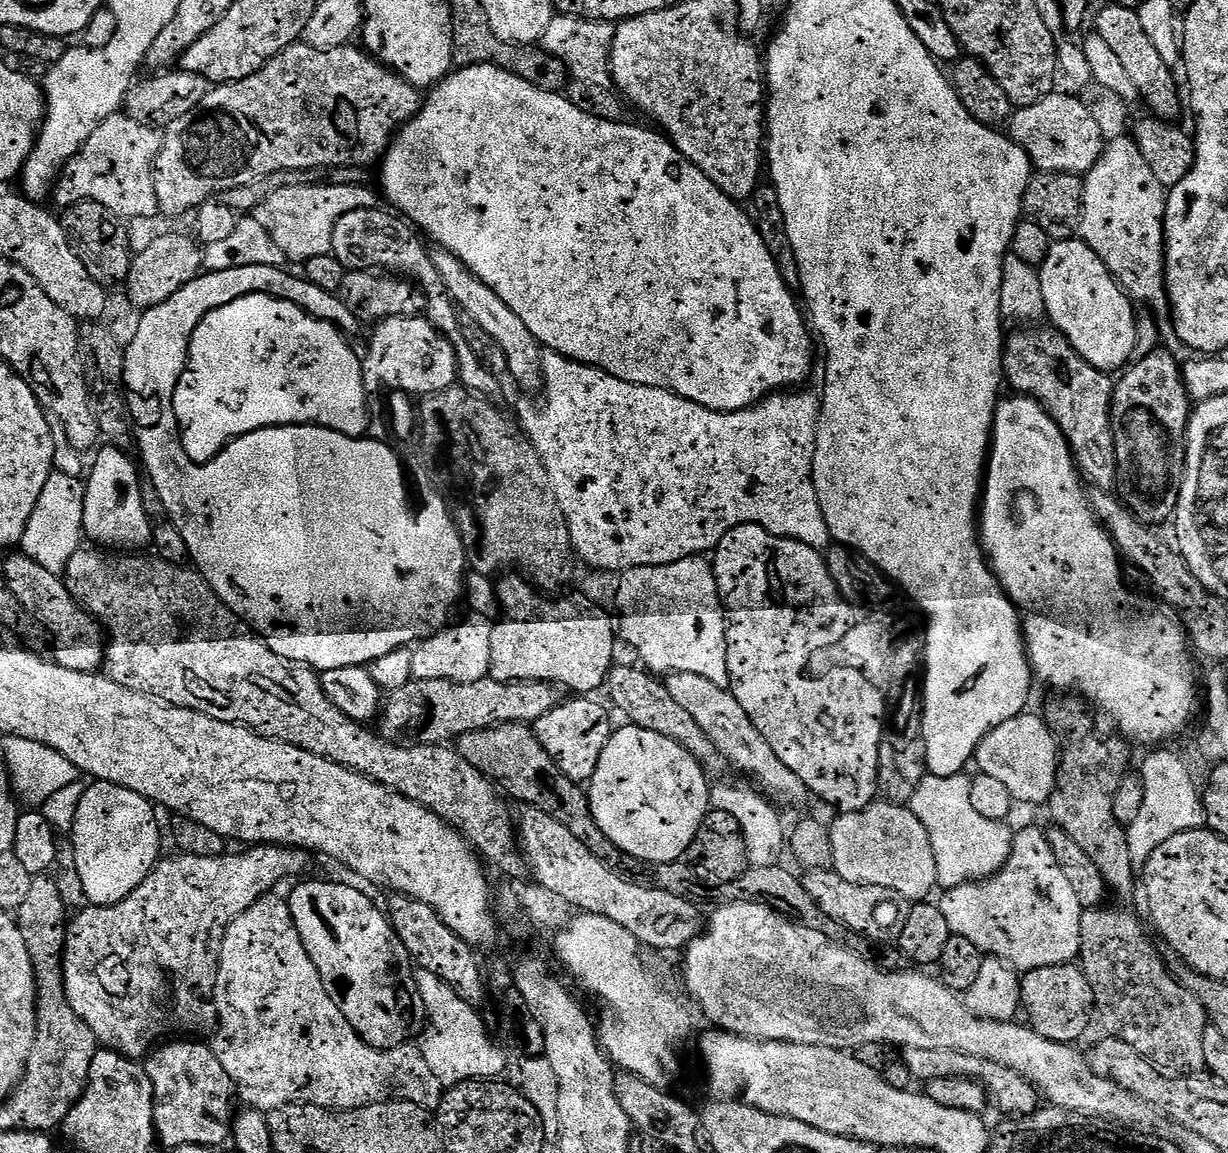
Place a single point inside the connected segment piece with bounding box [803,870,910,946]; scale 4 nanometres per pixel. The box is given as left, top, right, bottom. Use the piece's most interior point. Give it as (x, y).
(880, 915)

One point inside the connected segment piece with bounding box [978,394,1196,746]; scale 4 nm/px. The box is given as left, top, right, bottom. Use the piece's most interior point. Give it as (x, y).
(1056, 561)

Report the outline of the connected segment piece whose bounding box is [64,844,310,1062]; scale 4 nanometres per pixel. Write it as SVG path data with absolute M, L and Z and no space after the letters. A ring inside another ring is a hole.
M261 844L247 849L245 856L215 856L214 858L198 858L197 856L186 856L176 854L173 860L161 859L160 863L152 869L152 873L126 897L117 904L106 904L103 906L87 906L71 917L64 943L64 985L66 986L66 998L70 1006L74 1006L74 1014L94 1030L97 1041L101 1045L107 1046L111 1051L118 1052L122 1056L137 1062L145 1058L163 1041L165 1038L204 1038L204 1035L215 1033L219 1022L218 1011L218 985L220 979L220 955L222 946L226 938L226 930L246 909L262 897L269 895L273 891L275 884L283 882L287 876L303 877L304 871L308 868L309 853L303 848L285 848L278 844Z

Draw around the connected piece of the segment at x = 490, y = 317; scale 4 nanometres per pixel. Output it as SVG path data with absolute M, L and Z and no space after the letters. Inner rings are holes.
M439 246L433 247L431 254L434 266L444 283L444 290L455 302L457 309L463 315L474 318L474 322L478 322L478 326L482 326L482 330L486 330L486 334L490 334L490 338L494 338L494 342L502 346L502 354L506 354L508 363L507 375L512 375L528 391L525 393L539 393L544 387L542 346L534 338L534 334L526 330L522 318L518 318L518 314L514 314L514 310L510 310L510 306L506 306L506 302L502 302L502 298L498 298L498 294L494 294L494 290L490 290L490 286L486 286L486 282L482 282L482 278L474 275L454 254Z

